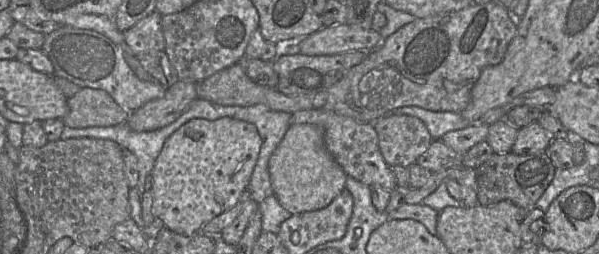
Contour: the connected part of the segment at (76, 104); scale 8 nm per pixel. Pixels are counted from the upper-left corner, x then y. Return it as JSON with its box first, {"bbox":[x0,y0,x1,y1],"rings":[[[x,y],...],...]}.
{"bbox":[61,88,129,128],"rings":[[[81,88],[67,99],[67,106],[68,111],[61,120],[70,128],[115,126],[125,123],[129,114],[99,89]]]}

